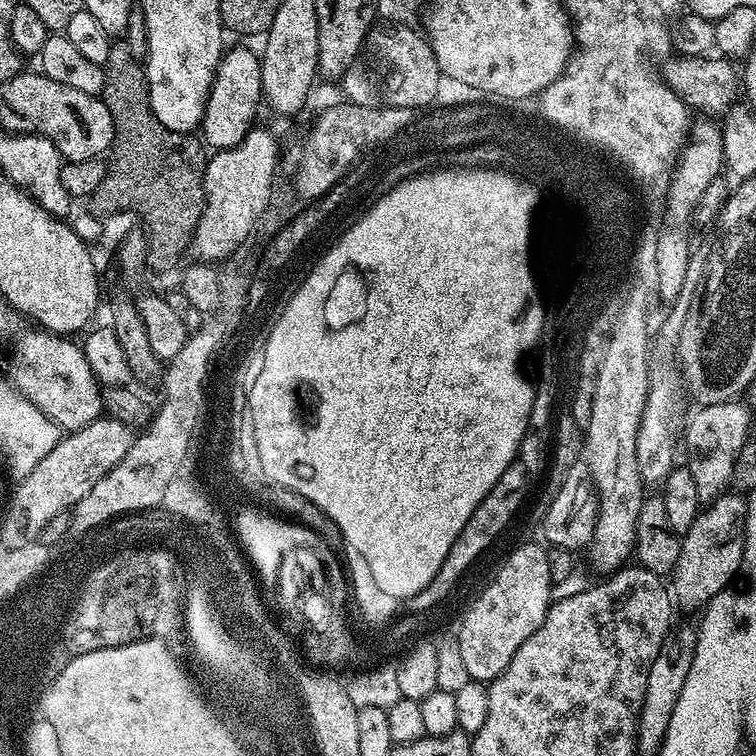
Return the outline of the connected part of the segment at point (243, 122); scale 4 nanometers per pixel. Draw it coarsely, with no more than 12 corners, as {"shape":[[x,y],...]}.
{"shape":[[260,56],[220,57],[199,131],[212,150],[241,144],[262,108]]}

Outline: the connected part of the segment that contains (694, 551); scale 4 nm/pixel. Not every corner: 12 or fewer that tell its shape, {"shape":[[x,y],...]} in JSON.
{"shape":[[743,495],[694,518],[670,577],[679,607],[703,609],[743,555]]}

